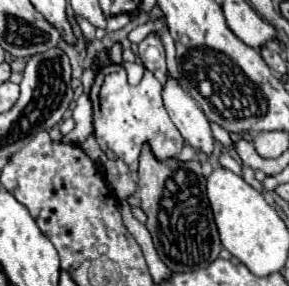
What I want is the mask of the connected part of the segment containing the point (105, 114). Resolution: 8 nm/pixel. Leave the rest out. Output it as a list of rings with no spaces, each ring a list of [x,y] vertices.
[[[116,63],[102,67],[92,83],[90,103],[94,109],[94,135],[102,151],[110,149],[118,159],[122,159],[130,167],[132,173],[138,171],[138,153],[142,141],[150,141],[152,151],[158,159],[176,157],[184,147],[180,131],[170,121],[162,105],[162,85],[150,71],[144,71],[144,77],[138,85],[130,85],[124,67]]]

